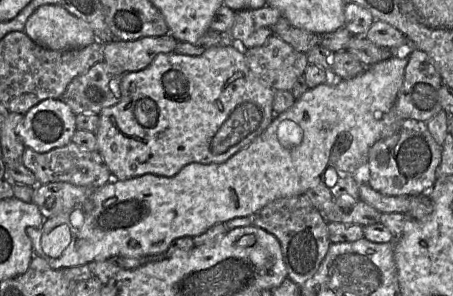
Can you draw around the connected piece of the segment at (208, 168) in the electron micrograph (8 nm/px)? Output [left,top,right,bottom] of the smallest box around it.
[27,42,412,269]

